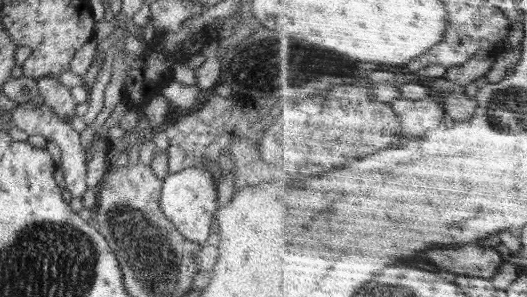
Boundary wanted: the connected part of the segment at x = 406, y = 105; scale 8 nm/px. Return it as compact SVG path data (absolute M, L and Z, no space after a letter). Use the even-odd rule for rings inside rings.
M435 93L421 100L399 98L391 104L401 116L401 124L405 128L405 143L442 126L443 119L448 114L443 100Z

